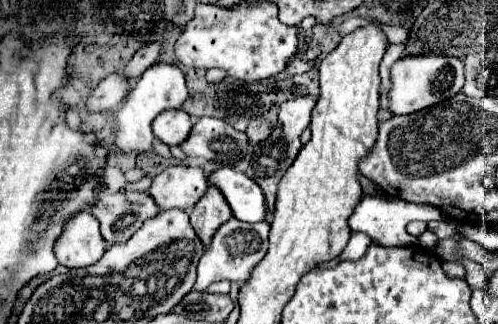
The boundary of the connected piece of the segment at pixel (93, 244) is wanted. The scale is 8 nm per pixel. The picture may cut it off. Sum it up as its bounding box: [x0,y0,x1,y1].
[55,211,105,269]

